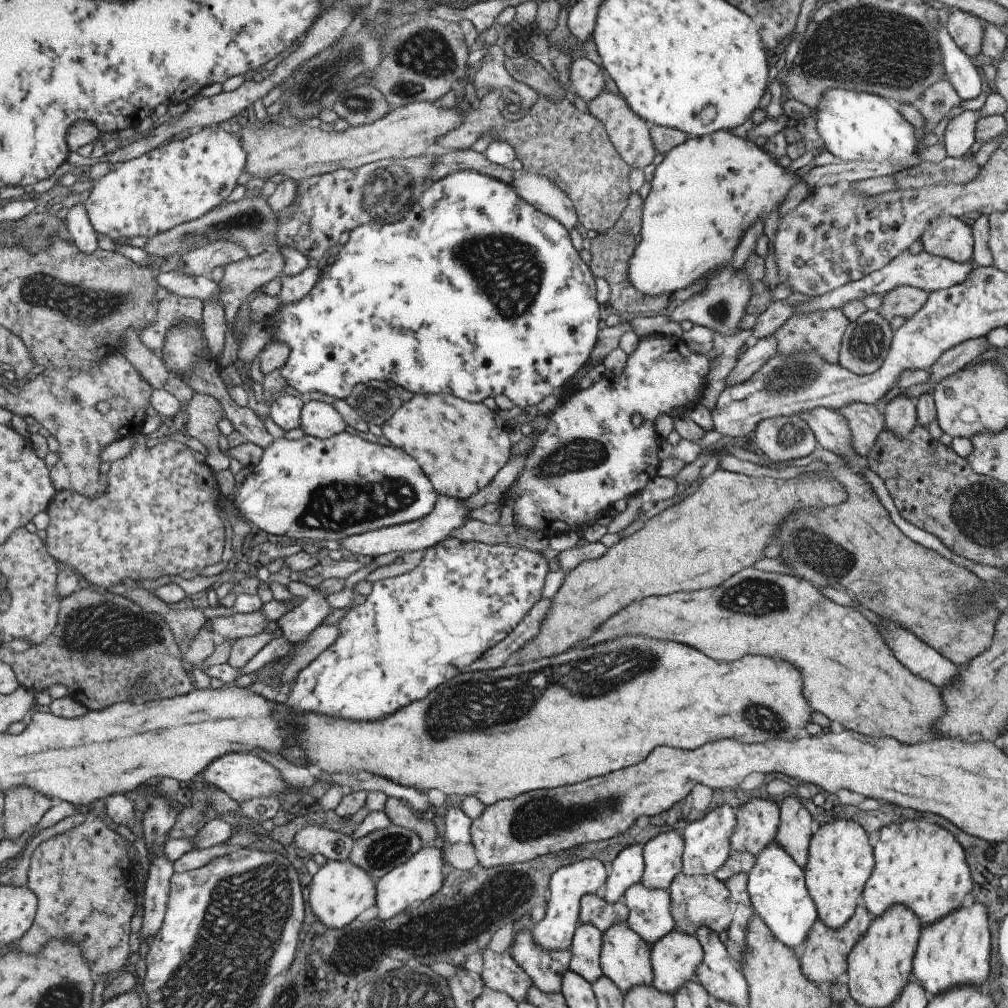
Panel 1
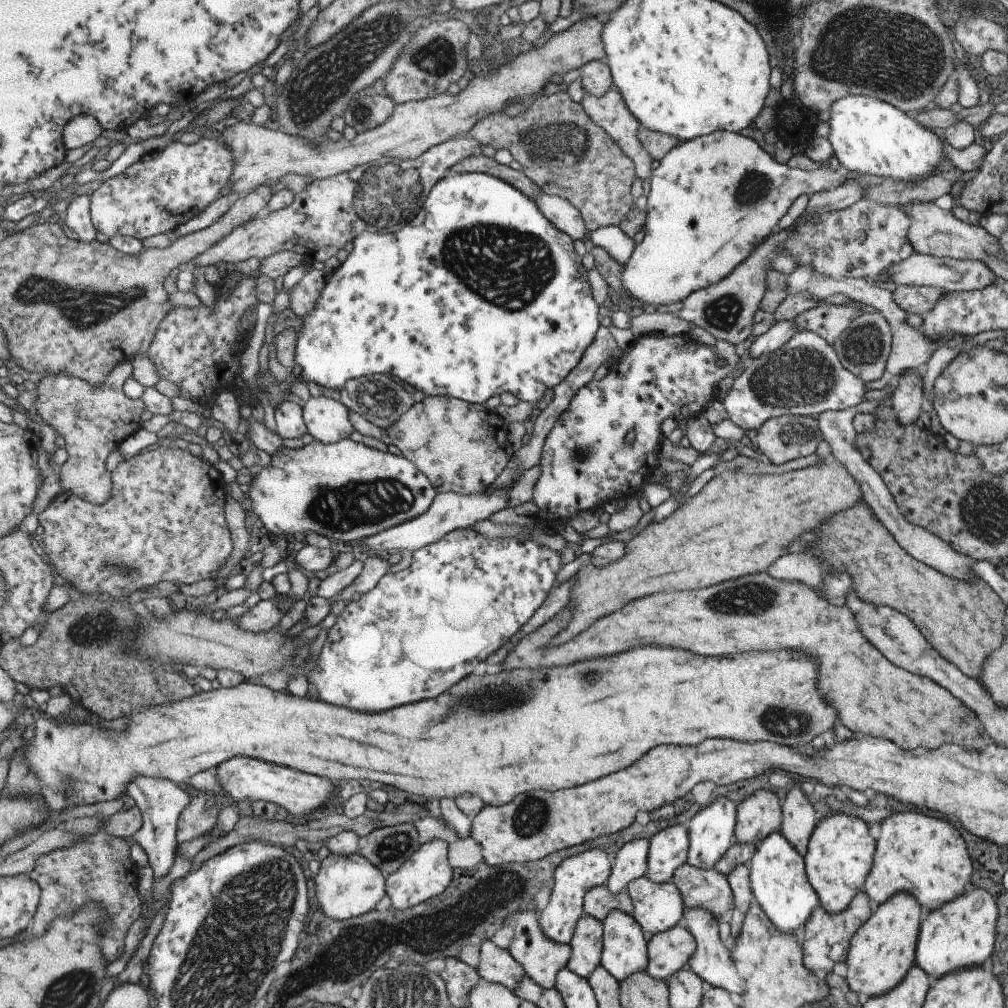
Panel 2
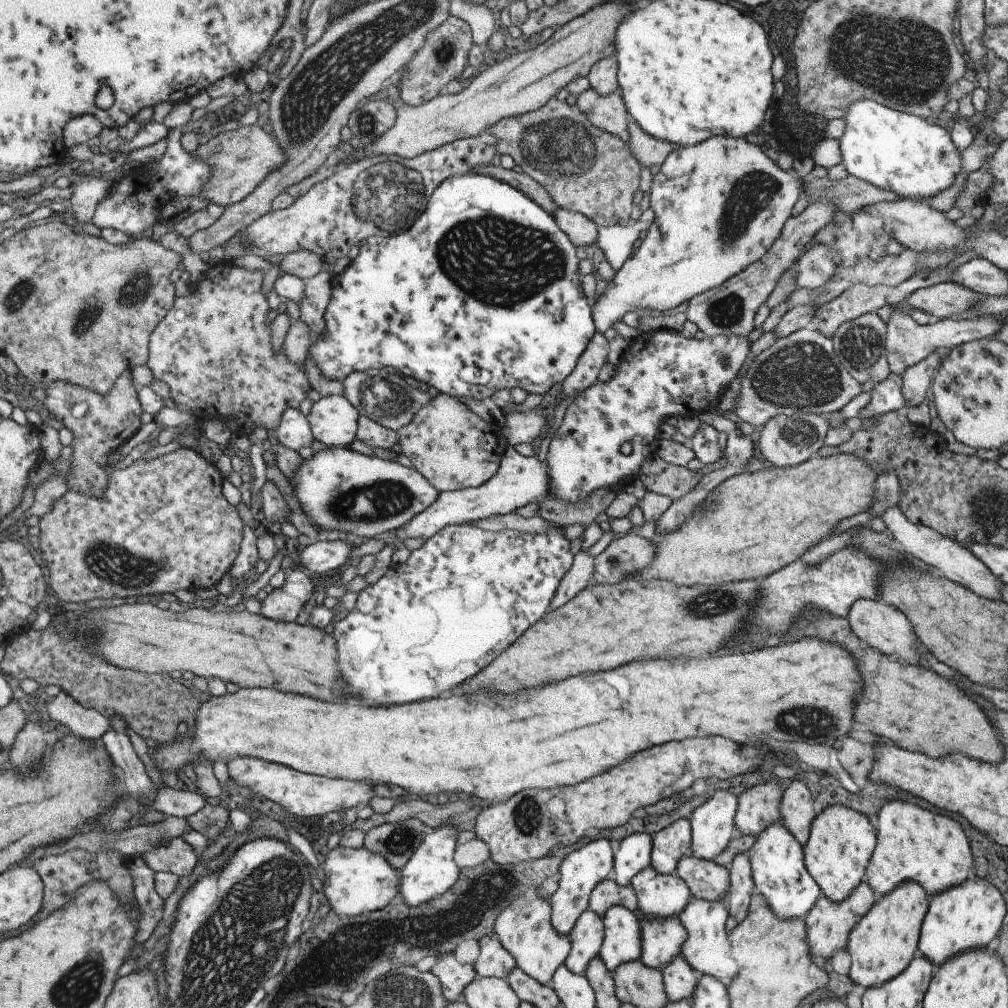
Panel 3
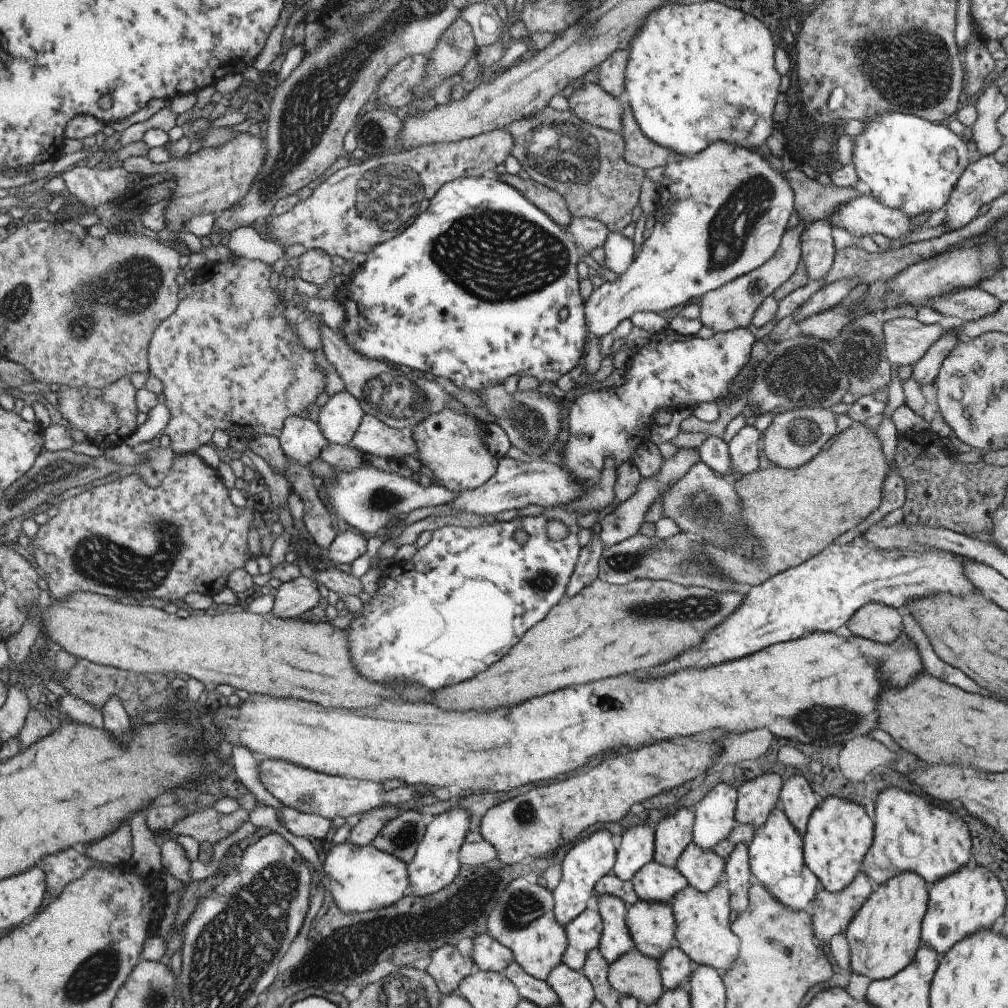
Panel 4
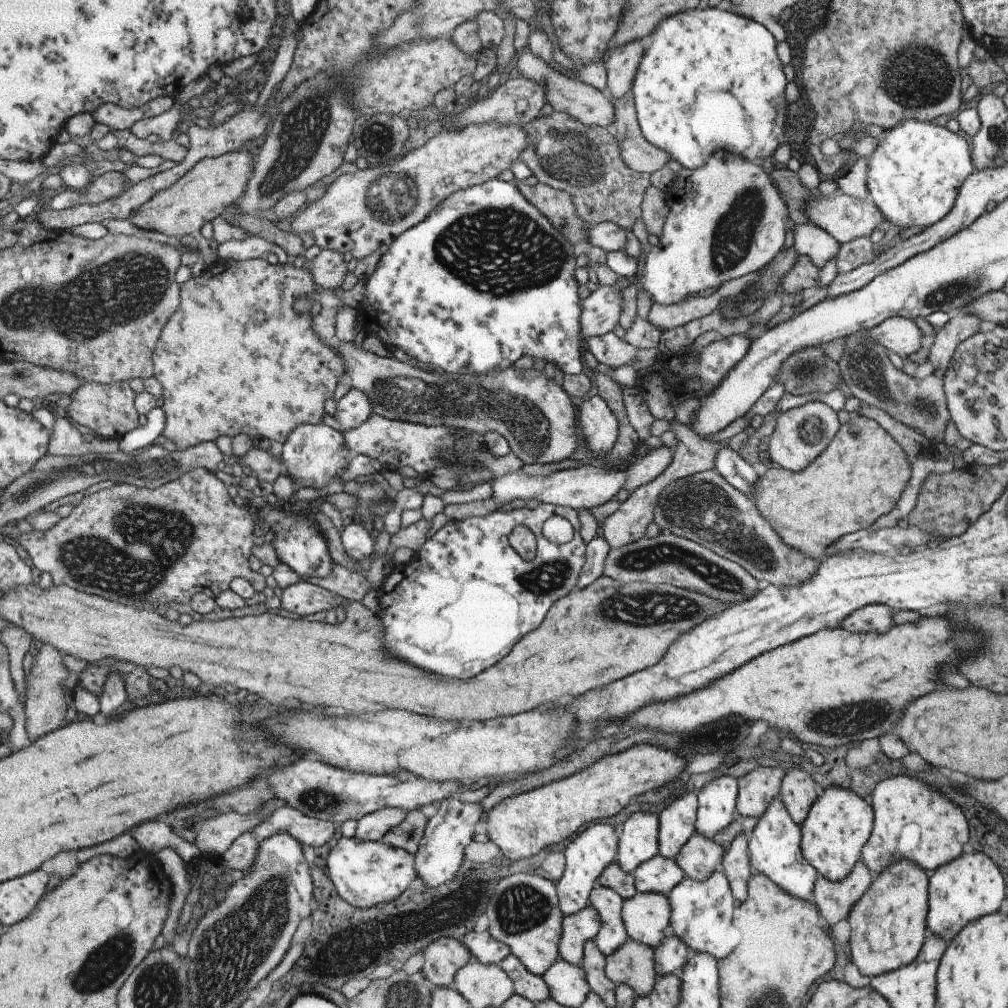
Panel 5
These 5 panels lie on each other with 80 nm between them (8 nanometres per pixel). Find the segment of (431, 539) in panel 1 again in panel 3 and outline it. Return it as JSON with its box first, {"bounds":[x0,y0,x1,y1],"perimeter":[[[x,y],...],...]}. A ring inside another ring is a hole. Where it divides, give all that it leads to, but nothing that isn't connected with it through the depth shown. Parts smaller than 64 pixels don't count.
{"bounds":[384,446,550,546],"perimeter":[[[511,446],[505,447],[498,469],[489,480],[478,487],[469,487],[451,492],[440,492],[425,510],[416,514],[408,523],[401,528],[393,530],[384,536],[386,542],[392,540],[397,546],[405,538],[419,537],[427,540],[444,526],[462,525],[471,520],[481,520],[487,516],[507,514],[529,502],[539,504],[543,499],[550,496],[550,476],[546,462],[541,462],[536,454],[530,457],[519,455]]]}

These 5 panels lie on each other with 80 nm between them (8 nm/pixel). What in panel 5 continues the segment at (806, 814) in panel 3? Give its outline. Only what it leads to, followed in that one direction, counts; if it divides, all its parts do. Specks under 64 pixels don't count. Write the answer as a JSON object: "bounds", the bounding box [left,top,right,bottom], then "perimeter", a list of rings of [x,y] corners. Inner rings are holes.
{"bounds":[779,767,821,826],"perimeter":[[[801,767],[784,772],[780,782],[779,798],[789,816],[800,826],[813,801],[821,794],[809,773]]]}

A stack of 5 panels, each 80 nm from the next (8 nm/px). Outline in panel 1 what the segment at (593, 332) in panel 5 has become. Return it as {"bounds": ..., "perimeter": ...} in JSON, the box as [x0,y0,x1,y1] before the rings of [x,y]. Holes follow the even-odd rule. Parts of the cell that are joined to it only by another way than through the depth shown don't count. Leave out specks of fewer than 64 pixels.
{"bounds":[626,129,903,298],"perimeter":[[[721,129],[703,136],[688,136],[681,144],[674,146],[670,151],[667,151],[663,160],[655,167],[651,181],[649,193],[646,198],[642,200],[642,215],[640,222],[639,244],[632,250],[630,258],[628,260],[628,271],[626,277],[632,284],[632,287],[640,292],[642,295],[647,295],[648,298],[661,297],[662,295],[669,295],[669,298],[673,298],[673,294],[678,291],[683,291],[688,287],[691,287],[693,283],[696,283],[700,279],[705,279],[707,276],[721,270],[725,266],[729,266],[731,260],[733,260],[733,252],[739,244],[745,230],[755,224],[756,220],[764,219],[773,208],[777,208],[783,202],[787,192],[797,184],[797,182],[805,182],[808,190],[818,189],[822,186],[837,185],[840,182],[853,183],[854,181],[862,181],[865,179],[874,179],[875,177],[885,177],[894,175],[896,172],[900,172],[903,169],[898,163],[873,163],[865,161],[853,161],[853,162],[839,162],[838,164],[829,163],[818,167],[813,167],[807,173],[802,176],[798,176],[795,172],[791,171],[791,168],[783,168],[775,163],[775,158],[772,155],[767,154],[761,147],[755,145],[753,140],[749,140],[743,137],[735,136],[731,132]]]}

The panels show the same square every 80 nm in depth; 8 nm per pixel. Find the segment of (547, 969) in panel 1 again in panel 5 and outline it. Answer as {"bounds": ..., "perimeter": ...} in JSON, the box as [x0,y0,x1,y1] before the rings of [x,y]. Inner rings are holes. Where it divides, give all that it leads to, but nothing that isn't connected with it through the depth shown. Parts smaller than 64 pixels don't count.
{"bounds":[486,872,562,975],"perimeter":[[[530,872],[507,875],[494,884],[486,899],[488,933],[509,947],[510,953],[534,975],[542,972],[558,960],[557,941],[562,914],[558,907],[554,882]]]}

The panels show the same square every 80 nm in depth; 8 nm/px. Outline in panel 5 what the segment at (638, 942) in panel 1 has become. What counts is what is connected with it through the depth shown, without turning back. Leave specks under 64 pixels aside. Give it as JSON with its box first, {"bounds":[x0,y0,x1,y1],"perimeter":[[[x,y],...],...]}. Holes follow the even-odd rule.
{"bounds":[588,880,627,957],"perimeter":[[[595,880],[588,894],[588,904],[597,911],[600,925],[592,941],[604,957],[612,954],[627,938],[621,920],[621,903],[622,898],[614,890]]]}

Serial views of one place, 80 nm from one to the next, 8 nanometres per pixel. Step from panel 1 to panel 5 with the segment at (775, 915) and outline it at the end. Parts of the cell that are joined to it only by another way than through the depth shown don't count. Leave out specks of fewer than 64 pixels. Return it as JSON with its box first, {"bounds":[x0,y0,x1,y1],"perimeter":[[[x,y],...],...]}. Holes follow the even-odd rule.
{"bounds":[748,796,818,900],"perimeter":[[[779,796],[769,801],[748,837],[748,859],[751,870],[768,876],[779,888],[800,899],[810,900],[818,872],[801,854],[800,826],[789,816]]]}

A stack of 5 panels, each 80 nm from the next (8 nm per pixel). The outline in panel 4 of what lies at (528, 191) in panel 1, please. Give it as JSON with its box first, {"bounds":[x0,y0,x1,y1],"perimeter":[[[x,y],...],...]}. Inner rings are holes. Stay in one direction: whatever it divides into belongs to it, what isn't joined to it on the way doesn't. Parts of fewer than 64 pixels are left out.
{"bounds":[565,217,611,252],"perimeter":[[[573,217],[565,232],[569,232],[575,238],[575,242],[589,252],[593,248],[601,248],[611,230],[599,219]]]}

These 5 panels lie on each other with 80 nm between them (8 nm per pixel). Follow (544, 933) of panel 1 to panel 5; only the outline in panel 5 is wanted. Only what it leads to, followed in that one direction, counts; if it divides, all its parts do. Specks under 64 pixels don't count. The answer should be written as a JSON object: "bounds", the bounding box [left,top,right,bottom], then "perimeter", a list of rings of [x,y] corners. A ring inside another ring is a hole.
{"bounds":[555,822,618,915],"perimeter":[[[605,822],[591,823],[579,832],[564,848],[564,869],[555,882],[558,907],[563,915],[573,914],[588,904],[588,894],[603,869],[614,860],[618,847],[618,837],[614,827]]]}

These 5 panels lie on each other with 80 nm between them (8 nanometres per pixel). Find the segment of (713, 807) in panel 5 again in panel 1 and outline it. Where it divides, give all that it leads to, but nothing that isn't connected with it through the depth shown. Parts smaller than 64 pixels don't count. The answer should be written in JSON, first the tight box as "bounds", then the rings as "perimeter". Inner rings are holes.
{"bounds":[681,804,736,875],"perimeter":[[[721,804],[685,826],[682,833],[684,849],[682,852],[681,872],[686,875],[713,875],[730,853],[730,836],[736,825],[735,814],[727,804]]]}

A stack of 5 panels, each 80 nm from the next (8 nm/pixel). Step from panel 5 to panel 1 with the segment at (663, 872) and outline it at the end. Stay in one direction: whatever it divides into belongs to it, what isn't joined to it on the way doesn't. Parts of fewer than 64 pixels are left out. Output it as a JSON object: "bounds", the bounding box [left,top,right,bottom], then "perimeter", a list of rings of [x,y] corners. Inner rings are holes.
{"bounds":[623,881,675,946],"perimeter":[[[637,881],[625,890],[623,902],[628,908],[626,923],[649,946],[675,928],[668,889],[647,888]]]}

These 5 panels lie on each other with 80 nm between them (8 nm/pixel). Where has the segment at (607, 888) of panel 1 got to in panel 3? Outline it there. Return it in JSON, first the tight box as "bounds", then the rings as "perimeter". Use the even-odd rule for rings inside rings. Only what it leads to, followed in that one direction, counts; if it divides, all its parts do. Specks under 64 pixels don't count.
{"bounds":[611,833,652,885],"perimeter":[[[632,833],[624,837],[617,852],[612,854],[611,878],[618,885],[629,885],[632,876],[650,864],[652,837],[647,833]]]}

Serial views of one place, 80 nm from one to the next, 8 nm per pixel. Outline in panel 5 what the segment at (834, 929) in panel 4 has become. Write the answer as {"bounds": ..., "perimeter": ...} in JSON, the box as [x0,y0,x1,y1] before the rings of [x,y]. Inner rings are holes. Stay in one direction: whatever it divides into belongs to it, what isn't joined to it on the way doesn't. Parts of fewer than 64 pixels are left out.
{"bounds":[811,859,873,929],"perimeter":[[[859,859],[844,879],[830,881],[817,875],[811,892],[811,901],[817,907],[823,928],[828,929],[846,918],[853,903],[871,884],[873,874]]]}

